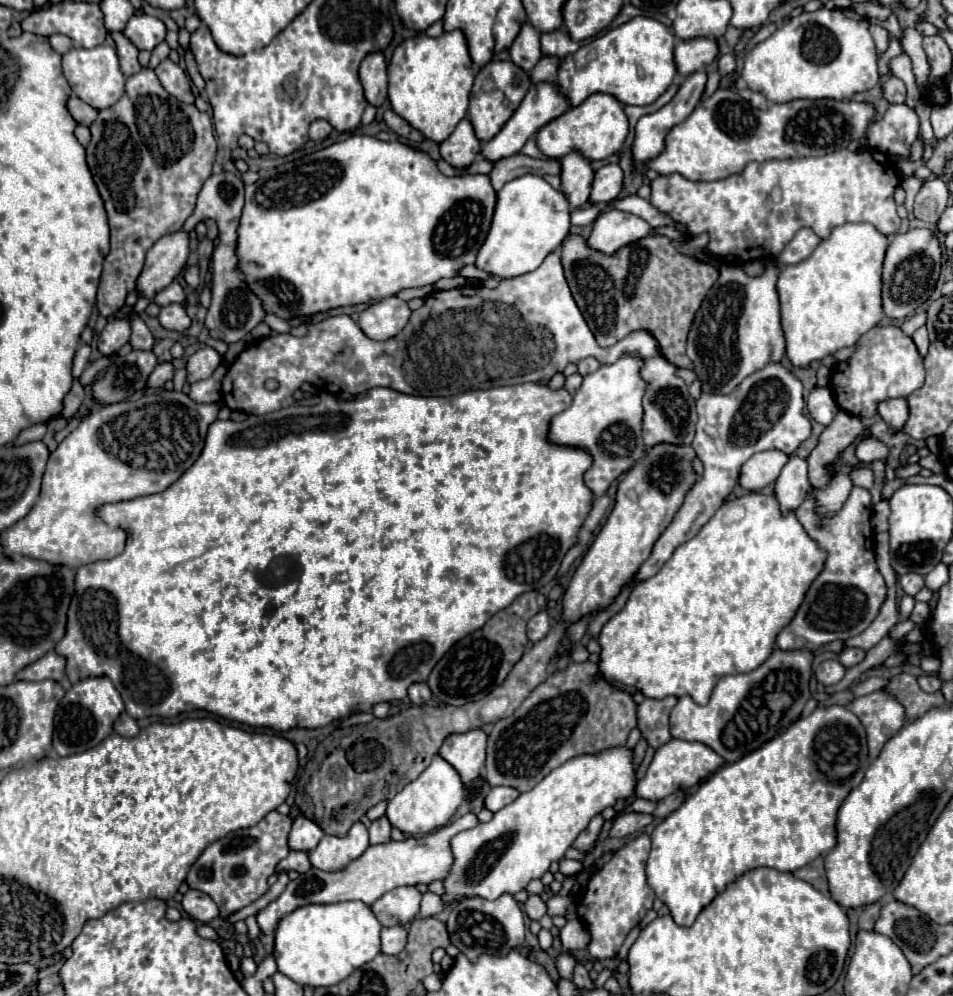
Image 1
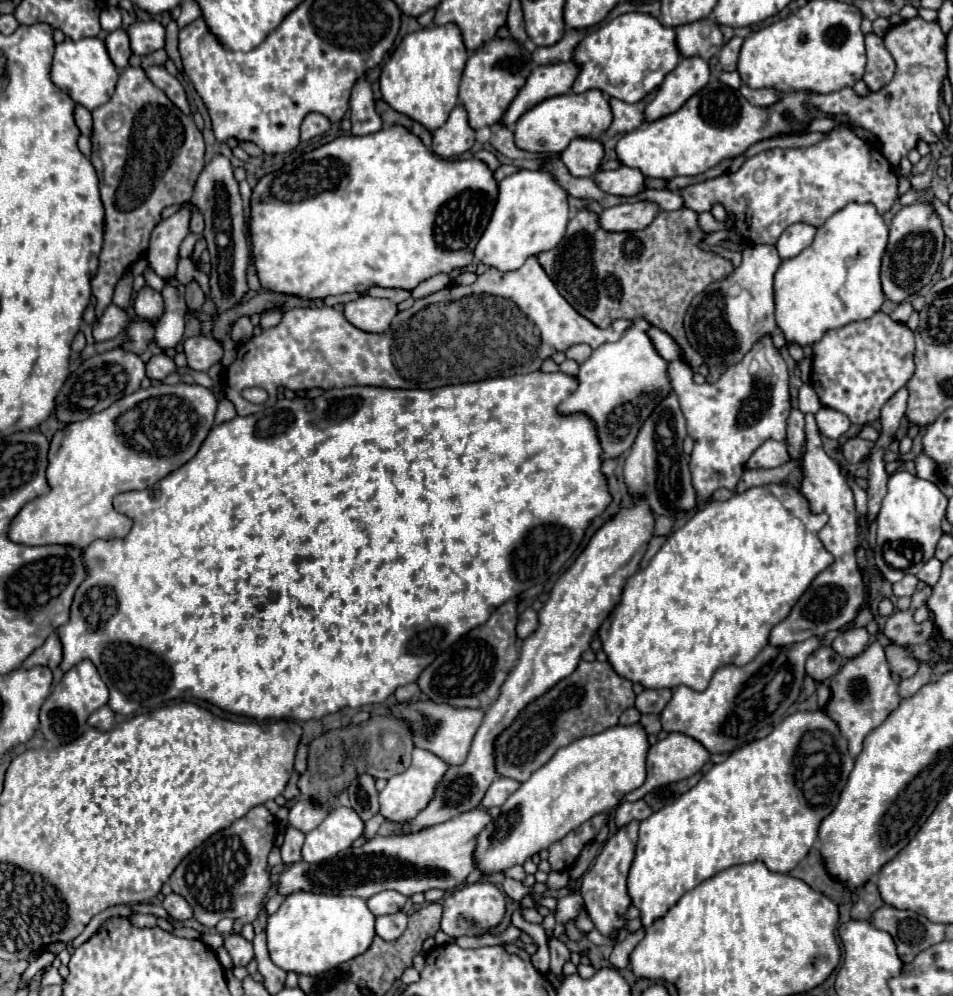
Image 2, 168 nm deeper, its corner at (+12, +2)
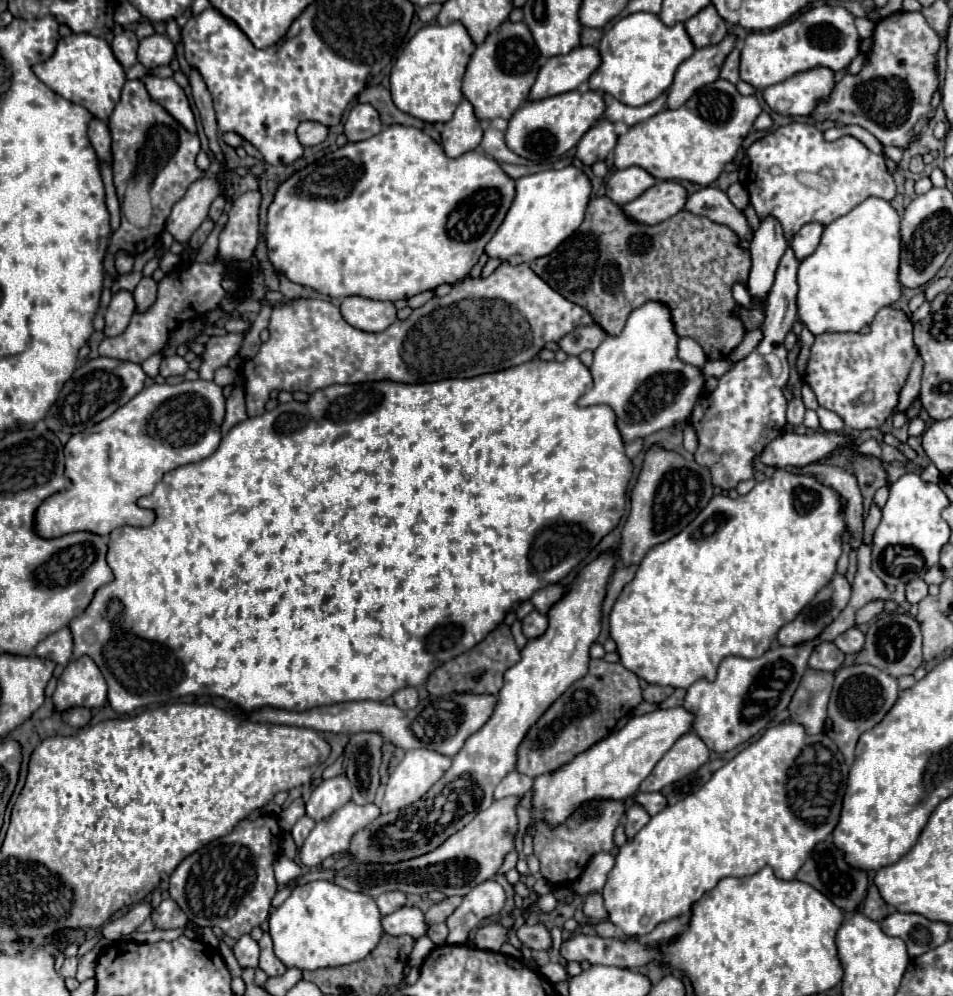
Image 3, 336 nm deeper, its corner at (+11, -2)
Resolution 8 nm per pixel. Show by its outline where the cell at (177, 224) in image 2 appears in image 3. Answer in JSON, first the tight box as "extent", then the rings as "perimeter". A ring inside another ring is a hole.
{"extent":[165,178,219,244],"perimeter":[[[201,178],[193,182],[187,190],[187,194],[173,206],[165,230],[181,244],[187,244],[191,234],[201,226],[201,222],[207,218],[207,210],[215,196],[219,194],[219,182],[217,178]]]}

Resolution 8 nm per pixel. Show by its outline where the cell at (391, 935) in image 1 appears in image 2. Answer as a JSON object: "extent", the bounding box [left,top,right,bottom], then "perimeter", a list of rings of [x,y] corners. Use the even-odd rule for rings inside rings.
{"extent":[376,912,408,940],"perimeter":[[[394,912],[376,918],[376,934],[384,940],[396,940],[408,924],[408,916],[404,912]]]}

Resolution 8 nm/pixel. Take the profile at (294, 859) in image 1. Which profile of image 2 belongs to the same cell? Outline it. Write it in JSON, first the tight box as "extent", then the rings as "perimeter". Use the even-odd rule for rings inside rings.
{"extent":[282,826,304,864],"perimeter":[[[288,826],[286,828],[286,838],[284,838],[284,844],[282,844],[282,862],[284,864],[292,864],[292,862],[298,862],[302,860],[300,858],[300,850],[302,850],[302,844],[304,844],[304,832]]]}

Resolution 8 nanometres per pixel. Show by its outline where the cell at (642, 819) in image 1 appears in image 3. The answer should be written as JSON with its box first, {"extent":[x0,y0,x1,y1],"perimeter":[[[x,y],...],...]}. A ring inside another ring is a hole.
{"extent":[635,792,667,816],"perimeter":[[[645,792],[645,794],[637,794],[637,796],[635,796],[635,802],[637,802],[639,806],[643,806],[643,808],[645,808],[645,812],[647,812],[649,816],[655,816],[655,814],[657,814],[657,812],[661,812],[661,810],[665,808],[665,804],[667,804],[665,796],[663,796],[663,794],[659,794],[659,792]]]}

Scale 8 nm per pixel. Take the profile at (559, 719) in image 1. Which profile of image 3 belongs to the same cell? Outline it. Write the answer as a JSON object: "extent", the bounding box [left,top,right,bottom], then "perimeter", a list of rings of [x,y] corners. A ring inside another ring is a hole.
{"extent":[515,660,641,778],"perimeter":[[[591,660],[587,676],[573,682],[569,690],[547,708],[535,726],[529,728],[517,750],[515,770],[531,778],[553,772],[561,764],[569,762],[575,754],[605,738],[615,728],[617,720],[627,716],[641,700],[639,680],[633,672],[623,668],[619,662],[609,664],[605,660]]]}

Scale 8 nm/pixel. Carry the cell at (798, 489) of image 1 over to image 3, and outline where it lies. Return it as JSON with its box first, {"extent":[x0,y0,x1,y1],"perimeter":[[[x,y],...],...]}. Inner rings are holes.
{"extent":[787,398,805,428],"perimeter":[[[793,398],[789,402],[789,408],[787,408],[787,422],[789,426],[797,428],[803,424],[803,414],[805,414],[805,406],[803,406],[803,400],[801,398]]]}

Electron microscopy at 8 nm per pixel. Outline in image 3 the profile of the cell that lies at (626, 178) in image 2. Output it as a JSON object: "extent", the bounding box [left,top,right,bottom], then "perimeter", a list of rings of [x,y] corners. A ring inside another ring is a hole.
{"extent":[607,166,657,206],"perimeter":[[[639,166],[617,170],[607,180],[607,198],[611,198],[619,206],[625,206],[637,196],[641,196],[655,182],[657,180]]]}

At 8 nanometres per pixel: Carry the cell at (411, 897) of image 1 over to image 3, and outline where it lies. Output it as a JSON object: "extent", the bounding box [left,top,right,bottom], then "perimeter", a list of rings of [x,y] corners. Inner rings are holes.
{"extent":[377,892,405,916],"perimeter":[[[385,892],[385,894],[381,894],[377,900],[377,908],[379,908],[379,912],[383,914],[383,916],[387,916],[387,914],[393,914],[393,912],[397,912],[399,908],[403,908],[405,906],[405,894],[401,894],[401,892]]]}

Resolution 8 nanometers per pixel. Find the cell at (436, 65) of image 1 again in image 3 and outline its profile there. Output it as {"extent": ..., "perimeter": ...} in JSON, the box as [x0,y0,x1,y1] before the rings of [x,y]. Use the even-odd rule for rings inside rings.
{"extent":[391,22,475,124],"perimeter":[[[453,22],[449,26],[423,26],[409,40],[403,54],[391,68],[391,96],[395,106],[401,112],[407,112],[429,124],[449,122],[457,104],[463,100],[461,80],[473,50],[475,44],[461,22]]]}

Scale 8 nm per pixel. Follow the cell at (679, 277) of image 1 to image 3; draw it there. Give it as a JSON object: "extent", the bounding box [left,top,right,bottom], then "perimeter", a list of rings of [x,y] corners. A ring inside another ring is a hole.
{"extent":[531,196,751,360],"perimeter":[[[603,196],[591,200],[581,226],[563,244],[559,244],[555,252],[537,258],[531,268],[561,296],[585,308],[593,320],[611,336],[621,334],[629,314],[637,306],[643,306],[645,302],[661,302],[671,312],[671,322],[677,336],[687,336],[699,342],[709,360],[723,360],[745,336],[743,324],[731,316],[735,308],[731,286],[735,282],[747,282],[751,256],[749,250],[737,246],[737,240],[739,236],[729,226],[711,222],[705,216],[695,216],[685,210],[661,224],[639,226],[629,222],[617,204]]]}

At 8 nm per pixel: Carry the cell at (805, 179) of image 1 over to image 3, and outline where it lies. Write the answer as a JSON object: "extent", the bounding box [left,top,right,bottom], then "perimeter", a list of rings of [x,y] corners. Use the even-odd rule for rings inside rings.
{"extent":[745,122,897,240],"perimeter":[[[793,122],[781,126],[753,142],[747,156],[749,172],[745,186],[749,204],[755,208],[759,220],[765,220],[767,216],[777,218],[787,240],[809,222],[827,226],[871,196],[891,202],[897,194],[895,180],[889,174],[883,156],[873,154],[863,142],[849,134],[827,142],[823,132],[813,124]]]}

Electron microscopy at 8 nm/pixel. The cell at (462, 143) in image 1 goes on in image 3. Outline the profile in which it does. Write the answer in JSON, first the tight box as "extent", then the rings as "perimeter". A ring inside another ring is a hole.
{"extent":[441,100,483,158],"perimeter":[[[463,100],[457,106],[455,116],[447,124],[443,124],[441,146],[449,158],[457,158],[465,152],[475,150],[481,142],[481,136],[483,130],[473,114],[473,106],[467,100]]]}

